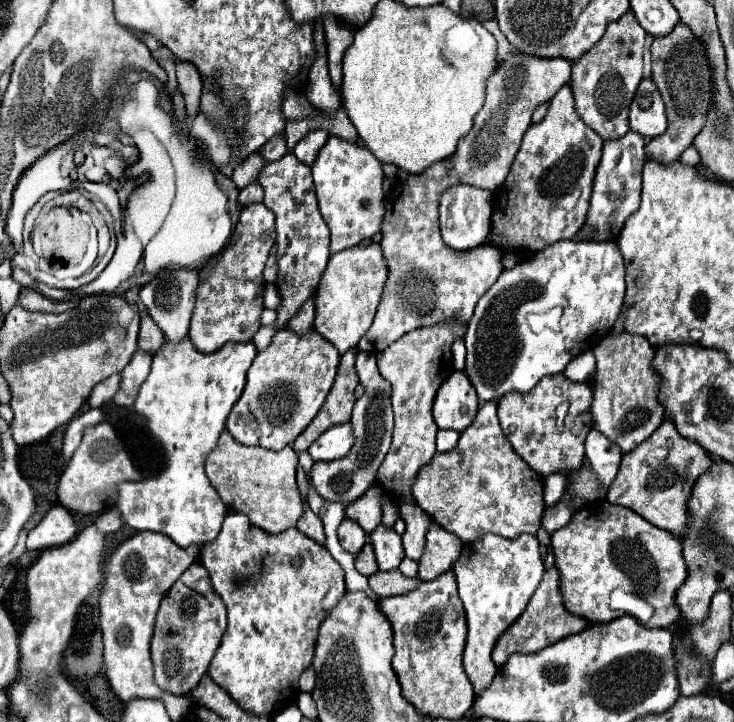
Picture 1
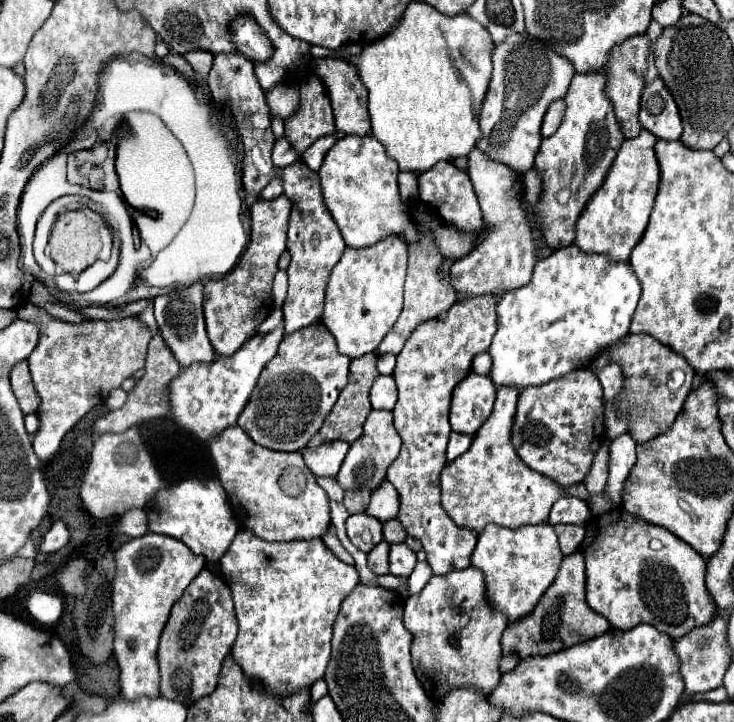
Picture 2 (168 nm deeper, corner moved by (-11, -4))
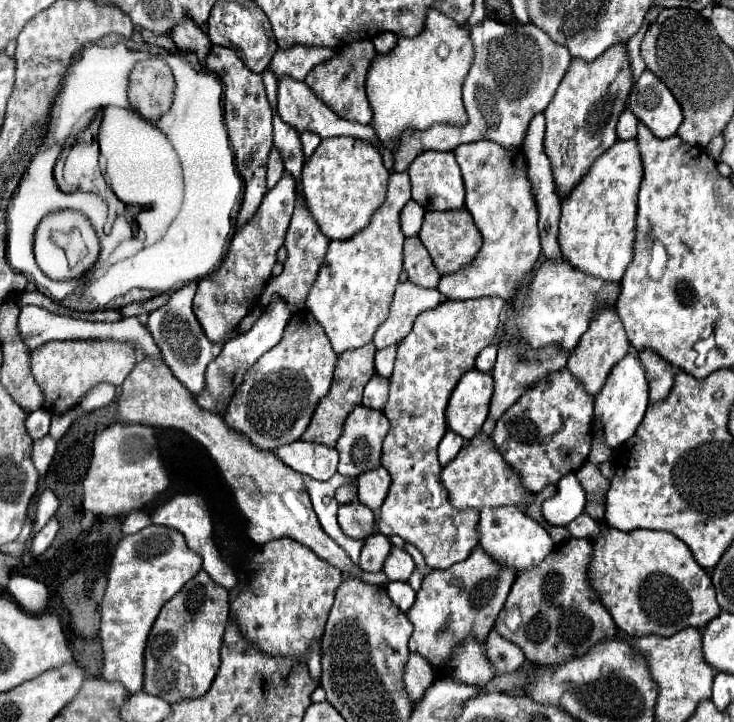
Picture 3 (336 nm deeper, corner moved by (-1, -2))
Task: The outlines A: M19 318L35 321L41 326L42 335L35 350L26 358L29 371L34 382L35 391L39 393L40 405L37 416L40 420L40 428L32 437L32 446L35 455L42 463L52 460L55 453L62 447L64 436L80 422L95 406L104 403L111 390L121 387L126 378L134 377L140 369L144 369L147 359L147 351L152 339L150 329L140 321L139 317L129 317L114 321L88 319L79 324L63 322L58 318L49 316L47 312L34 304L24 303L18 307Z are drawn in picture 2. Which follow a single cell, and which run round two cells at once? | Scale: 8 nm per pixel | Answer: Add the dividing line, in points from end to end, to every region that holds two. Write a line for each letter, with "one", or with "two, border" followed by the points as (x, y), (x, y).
A: one

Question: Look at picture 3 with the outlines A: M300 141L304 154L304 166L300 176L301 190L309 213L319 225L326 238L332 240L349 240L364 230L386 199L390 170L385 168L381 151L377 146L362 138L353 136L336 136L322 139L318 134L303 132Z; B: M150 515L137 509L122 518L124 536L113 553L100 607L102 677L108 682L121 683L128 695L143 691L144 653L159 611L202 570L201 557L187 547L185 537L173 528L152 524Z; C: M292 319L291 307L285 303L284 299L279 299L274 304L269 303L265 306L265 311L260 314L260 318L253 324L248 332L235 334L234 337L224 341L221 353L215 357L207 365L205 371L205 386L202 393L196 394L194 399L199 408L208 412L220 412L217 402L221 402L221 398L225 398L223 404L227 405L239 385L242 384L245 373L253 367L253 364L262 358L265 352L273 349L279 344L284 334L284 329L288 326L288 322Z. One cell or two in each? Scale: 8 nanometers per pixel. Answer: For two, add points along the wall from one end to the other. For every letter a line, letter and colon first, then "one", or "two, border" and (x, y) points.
A: two, border (322, 139), (312, 154), (304, 161)
B: two, border (151, 524), (134, 533), (124, 535)
C: one

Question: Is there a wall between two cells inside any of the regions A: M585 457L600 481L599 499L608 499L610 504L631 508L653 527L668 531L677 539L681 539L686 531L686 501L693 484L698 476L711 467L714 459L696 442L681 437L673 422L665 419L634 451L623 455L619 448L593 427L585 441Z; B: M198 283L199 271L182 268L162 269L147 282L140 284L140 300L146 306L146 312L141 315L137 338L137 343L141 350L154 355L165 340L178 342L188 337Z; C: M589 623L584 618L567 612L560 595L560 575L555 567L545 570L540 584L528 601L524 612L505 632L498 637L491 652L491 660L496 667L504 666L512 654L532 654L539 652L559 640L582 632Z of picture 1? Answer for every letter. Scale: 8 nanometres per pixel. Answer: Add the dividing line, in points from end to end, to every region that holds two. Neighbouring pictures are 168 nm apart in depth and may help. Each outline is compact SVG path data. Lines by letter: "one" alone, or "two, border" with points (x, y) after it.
A: two, border (622, 455), (618, 469), (607, 487), (605, 498)
B: two, border (145, 312), (159, 328), (165, 339)
C: one

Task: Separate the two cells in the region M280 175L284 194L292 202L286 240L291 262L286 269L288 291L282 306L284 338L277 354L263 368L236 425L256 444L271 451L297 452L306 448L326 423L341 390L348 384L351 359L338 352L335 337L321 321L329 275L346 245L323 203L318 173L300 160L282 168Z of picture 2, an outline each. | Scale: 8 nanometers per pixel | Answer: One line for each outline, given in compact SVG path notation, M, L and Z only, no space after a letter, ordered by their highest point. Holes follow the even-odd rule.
M300 160L282 168L280 175L284 182L284 194L292 202L286 240L286 249L290 253L291 262L286 269L288 291L282 306L284 335L287 335L322 319L329 275L341 260L346 245L335 220L323 203L318 173L309 169L306 163Z
M321 320L284 335L277 354L263 368L236 425L256 444L271 451L297 452L306 448L307 443L310 443L311 438L326 423L327 415L337 402L341 390L348 384L350 362L350 358L338 352L335 337Z

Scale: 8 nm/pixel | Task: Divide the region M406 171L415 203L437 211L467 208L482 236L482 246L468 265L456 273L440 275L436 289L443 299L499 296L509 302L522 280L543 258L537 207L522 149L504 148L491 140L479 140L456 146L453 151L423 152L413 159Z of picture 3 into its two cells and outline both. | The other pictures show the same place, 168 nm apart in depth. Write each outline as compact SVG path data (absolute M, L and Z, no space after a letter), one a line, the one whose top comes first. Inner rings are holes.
M479 140L456 146L452 151L460 166L465 188L465 206L471 213L475 226L482 236L482 246L473 260L456 273L440 275L437 290L443 299L470 300L485 296L499 296L509 302L522 280L534 271L543 258L538 231L538 214L533 198L532 183L528 180L528 169L522 149L504 148L491 140Z
M429 150L419 154L406 170L412 186L412 200L424 209L447 211L465 206L465 188L460 166L452 151Z

